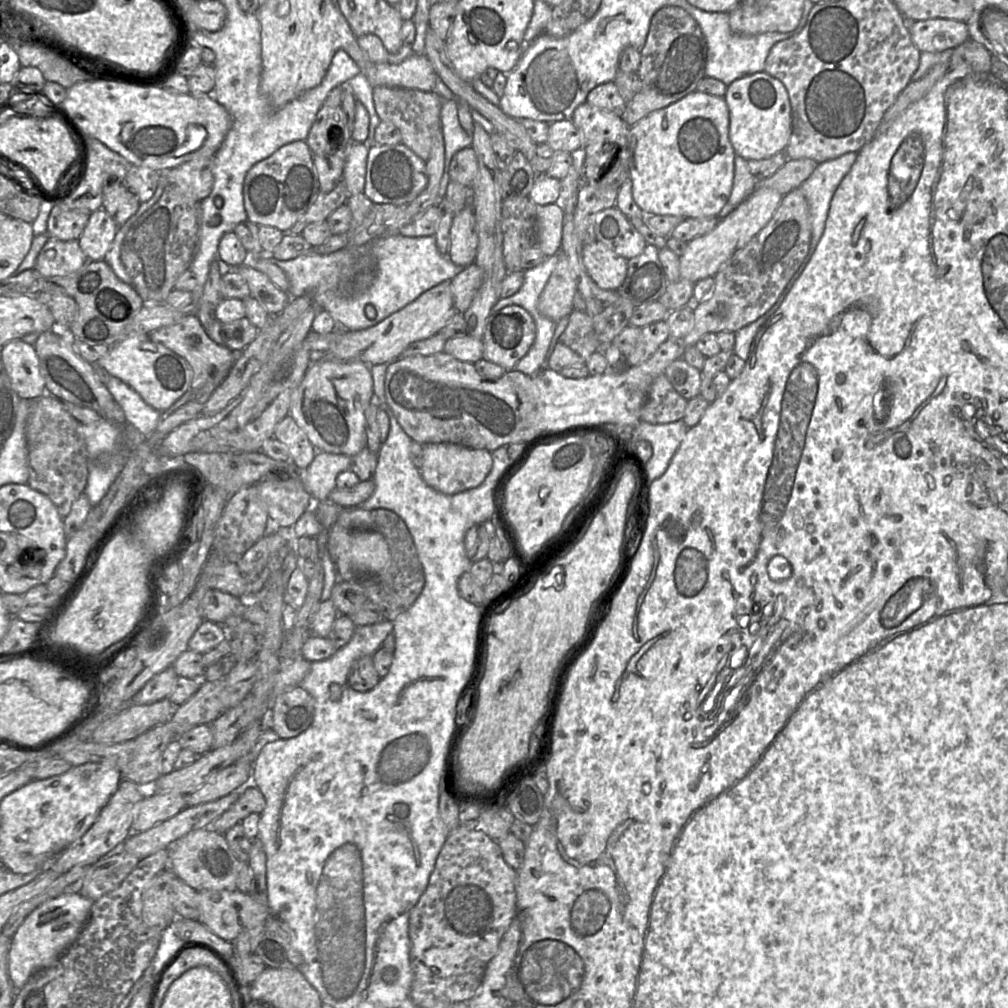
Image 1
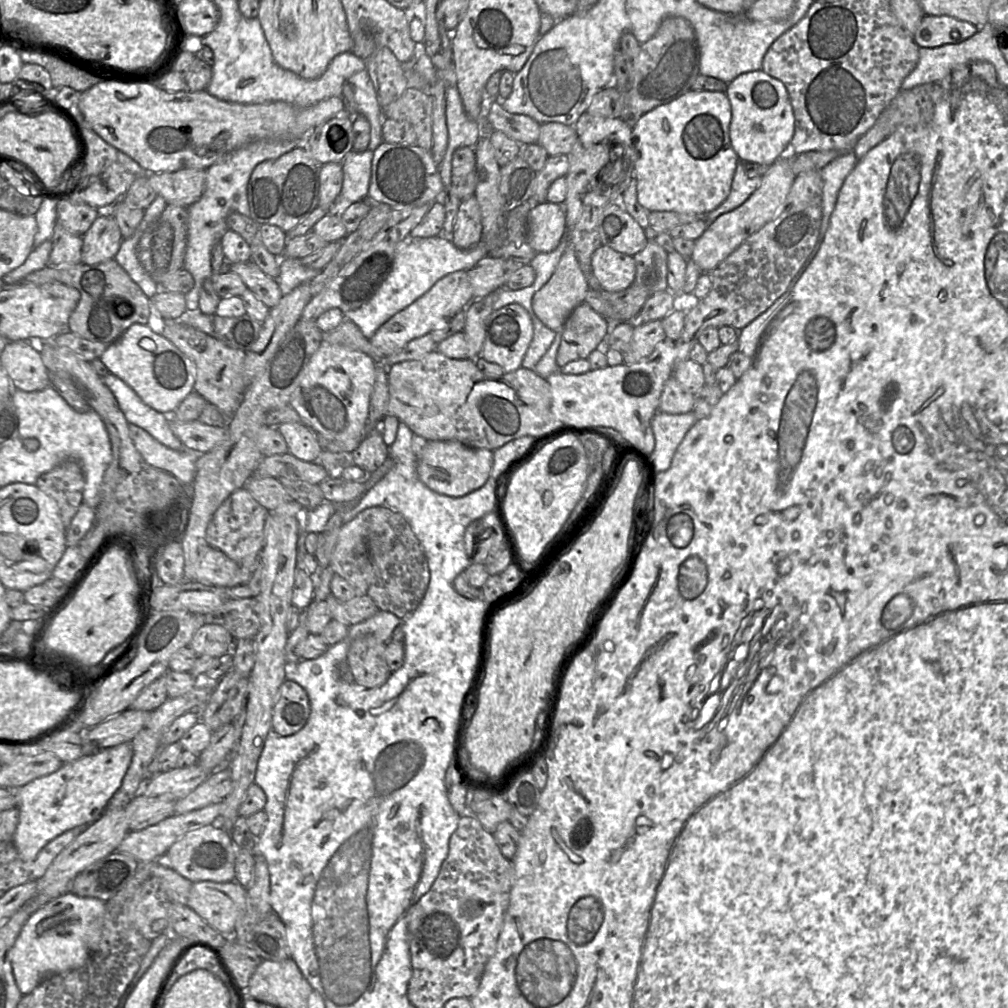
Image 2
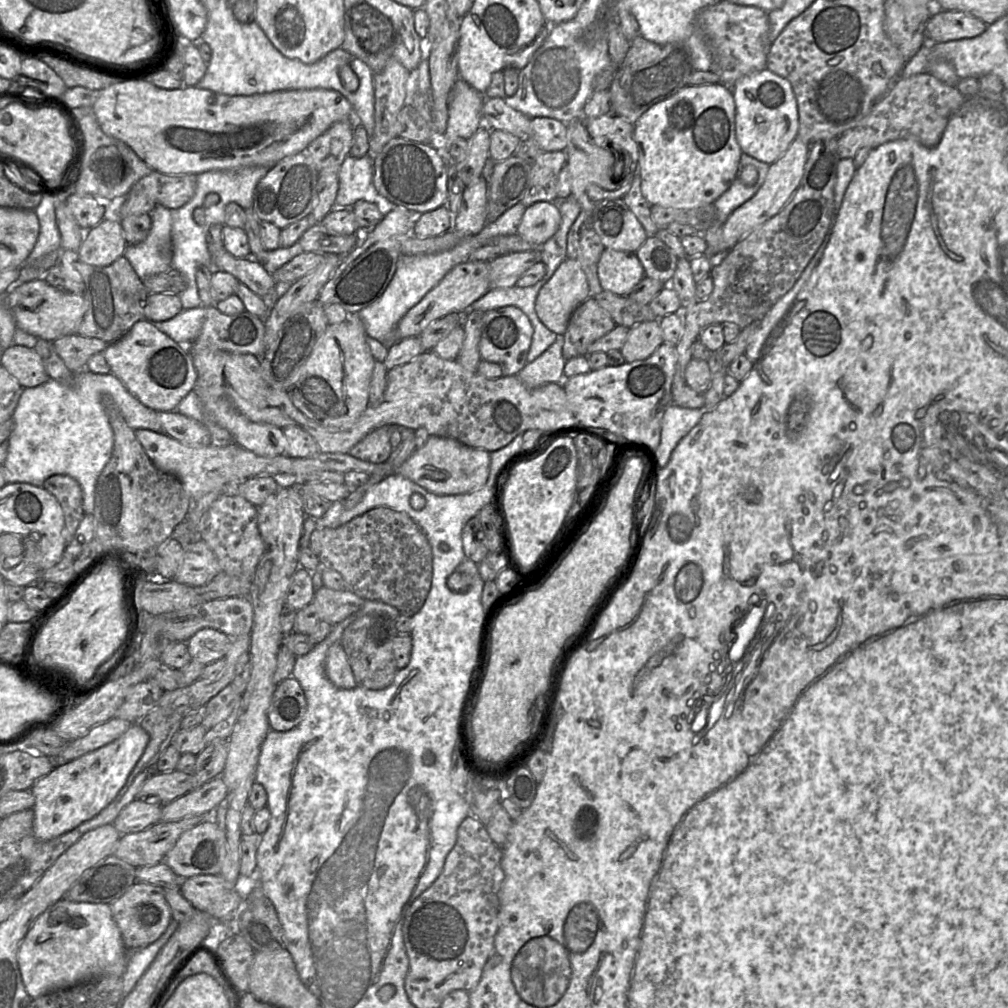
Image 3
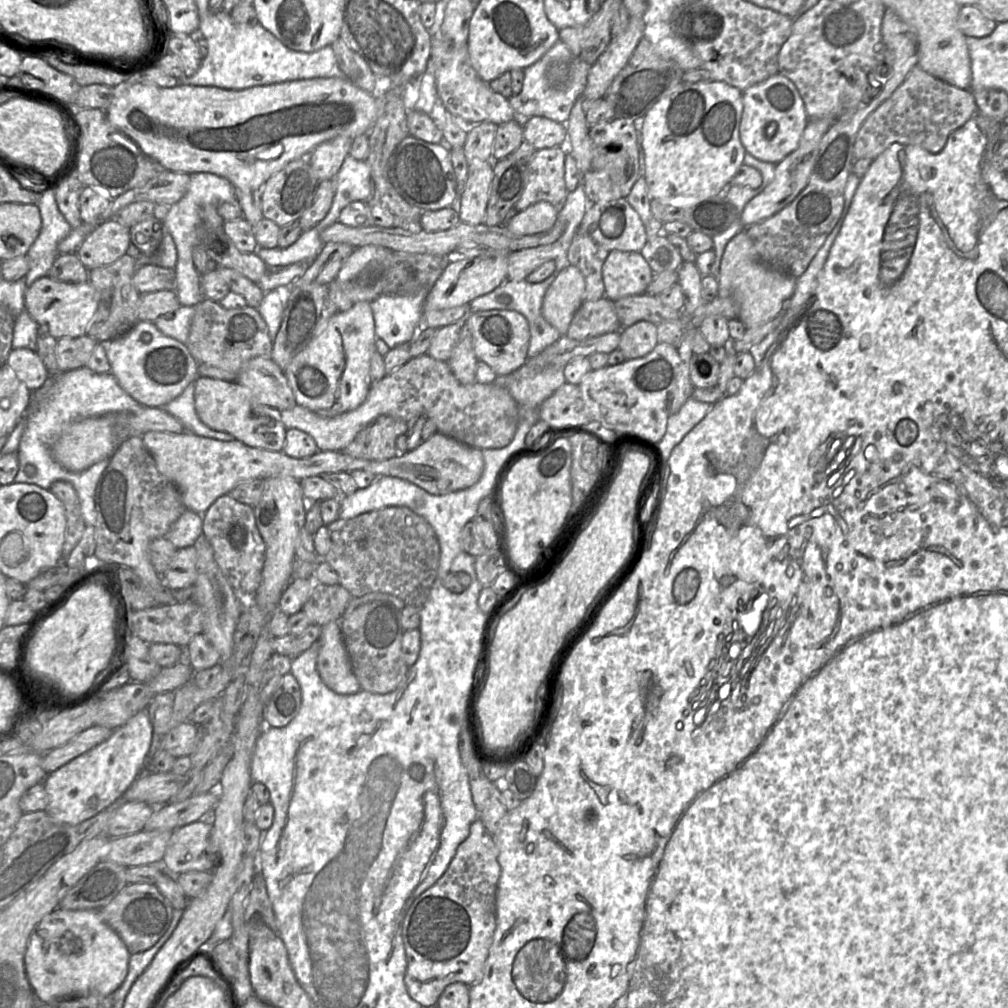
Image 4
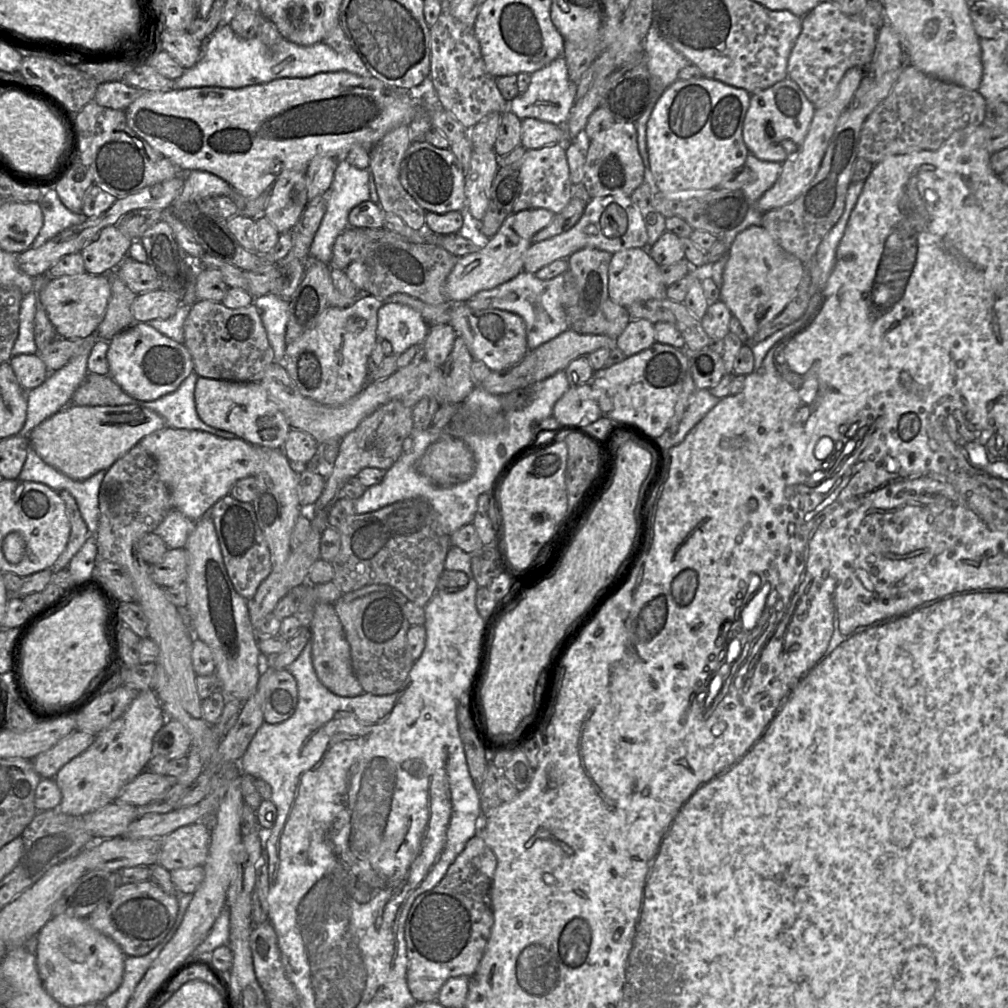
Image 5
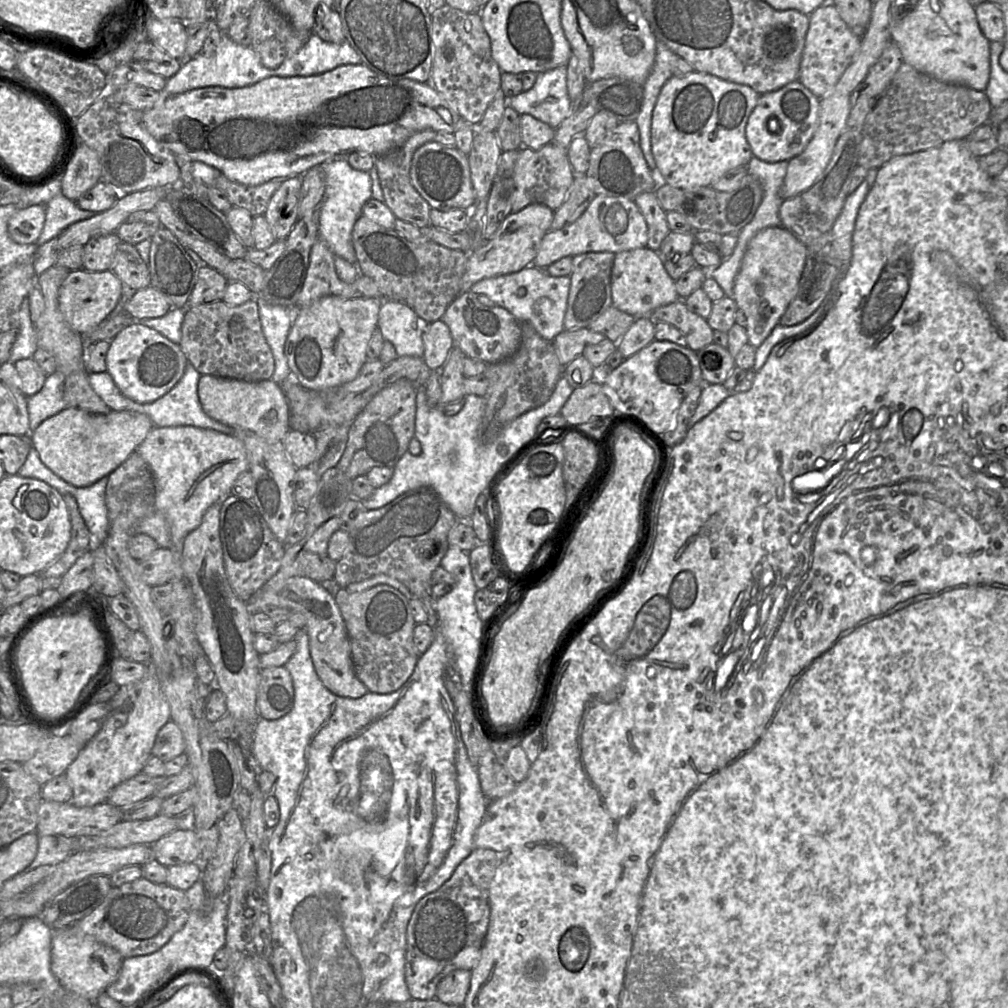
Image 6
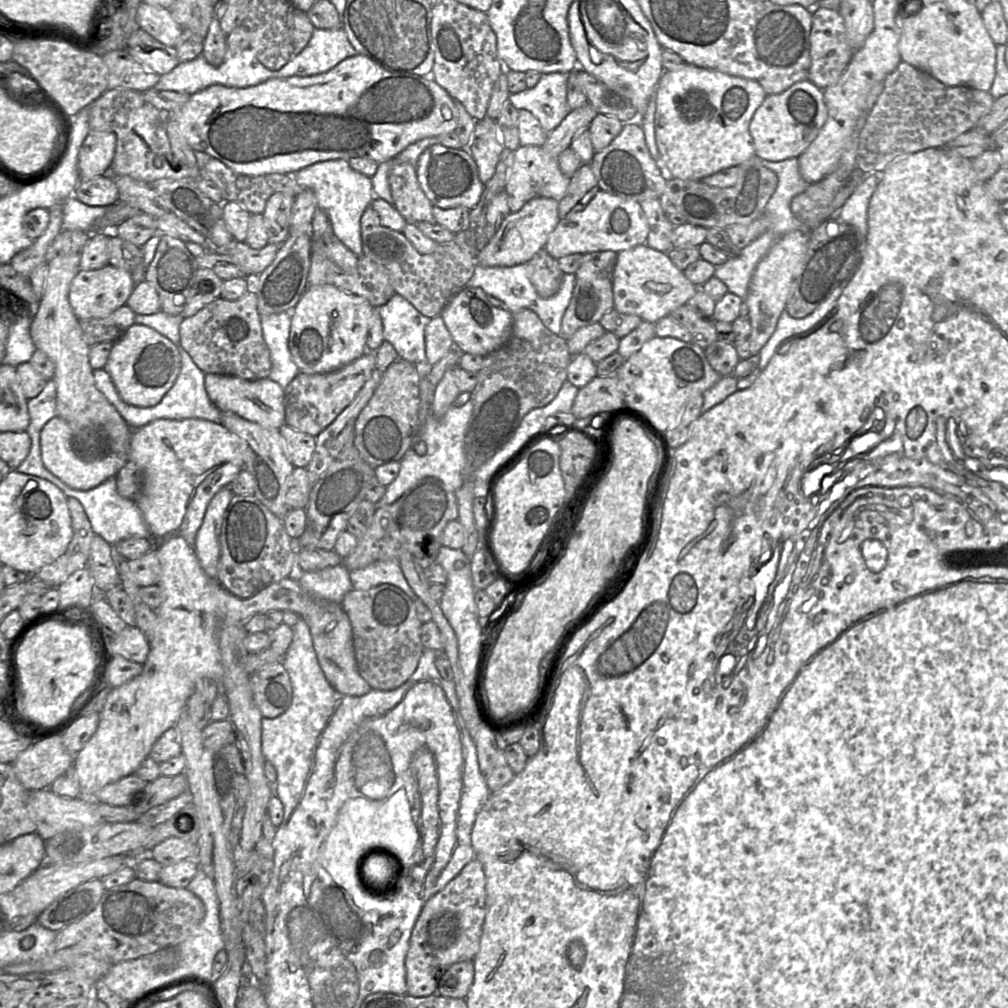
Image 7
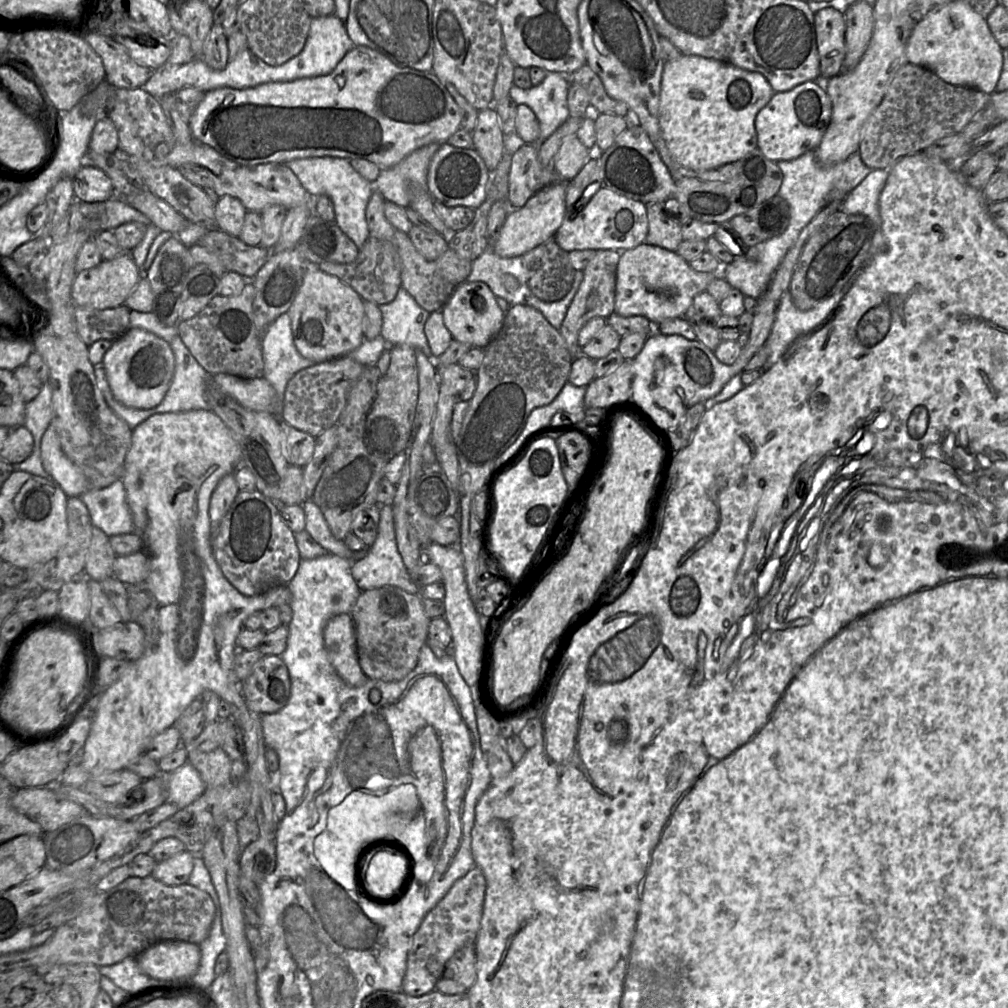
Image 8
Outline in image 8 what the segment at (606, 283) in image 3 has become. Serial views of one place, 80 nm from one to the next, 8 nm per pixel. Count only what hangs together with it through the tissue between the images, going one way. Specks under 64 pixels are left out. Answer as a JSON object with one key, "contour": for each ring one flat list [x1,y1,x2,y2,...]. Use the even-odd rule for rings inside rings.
{"contour":[[643,242,635,248,621,251,616,270,615,312,621,316,644,316,653,326,667,319,683,317,691,309,694,297,704,292,715,278,722,278,720,271,697,272,676,252]]}

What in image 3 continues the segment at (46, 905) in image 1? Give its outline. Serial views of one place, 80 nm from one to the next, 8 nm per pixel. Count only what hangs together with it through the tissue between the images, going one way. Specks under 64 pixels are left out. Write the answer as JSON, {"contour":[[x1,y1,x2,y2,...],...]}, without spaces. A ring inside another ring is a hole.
{"contour":[[66,897,34,921,17,954,22,981,32,999,102,975,122,977,128,958,129,950,113,918,110,904,73,902]]}

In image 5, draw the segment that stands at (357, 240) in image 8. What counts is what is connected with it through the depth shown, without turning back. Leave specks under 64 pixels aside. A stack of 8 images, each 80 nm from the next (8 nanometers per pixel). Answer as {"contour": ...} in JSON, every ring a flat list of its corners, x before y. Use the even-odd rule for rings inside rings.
{"contour":[[347,159,338,161,333,182,327,191,326,212,310,247,310,260,330,262,337,237,350,227,349,212,359,203,370,199,369,179,369,168,357,168,351,165]]}

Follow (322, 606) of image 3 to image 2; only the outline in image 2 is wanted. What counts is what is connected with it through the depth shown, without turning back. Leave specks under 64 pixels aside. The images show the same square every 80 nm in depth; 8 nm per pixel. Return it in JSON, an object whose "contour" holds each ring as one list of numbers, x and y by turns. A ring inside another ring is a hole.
{"contour":[[329,595,325,601,332,620,339,621,348,627,369,619,379,610,368,596,356,596,348,601,341,601]]}

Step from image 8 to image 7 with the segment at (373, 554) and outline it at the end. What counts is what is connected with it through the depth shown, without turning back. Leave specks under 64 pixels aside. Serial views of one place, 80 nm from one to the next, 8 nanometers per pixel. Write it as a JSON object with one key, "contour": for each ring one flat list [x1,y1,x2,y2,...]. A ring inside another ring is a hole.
{"contour":[[397,559,377,561,350,571,353,590,369,590,381,584,390,584,401,589,412,601,419,599,408,584]]}

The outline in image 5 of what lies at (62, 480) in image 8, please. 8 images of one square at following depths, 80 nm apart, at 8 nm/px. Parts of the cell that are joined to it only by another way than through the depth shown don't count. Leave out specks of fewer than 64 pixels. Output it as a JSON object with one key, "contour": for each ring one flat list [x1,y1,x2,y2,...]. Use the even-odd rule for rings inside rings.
{"contour":[[69,404,44,420,29,434,30,446,48,465,75,480,107,470,140,440,166,427,156,412,137,404,77,406]]}

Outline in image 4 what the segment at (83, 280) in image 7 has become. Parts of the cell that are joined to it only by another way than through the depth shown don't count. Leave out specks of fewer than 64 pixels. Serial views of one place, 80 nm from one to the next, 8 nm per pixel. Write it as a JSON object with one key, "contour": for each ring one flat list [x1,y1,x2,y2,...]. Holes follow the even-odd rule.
{"contour":[[45,276,26,289,24,305,38,325,47,325,50,334,56,339,61,339,87,335,86,329,97,310,98,301,97,293,89,281,65,283]]}

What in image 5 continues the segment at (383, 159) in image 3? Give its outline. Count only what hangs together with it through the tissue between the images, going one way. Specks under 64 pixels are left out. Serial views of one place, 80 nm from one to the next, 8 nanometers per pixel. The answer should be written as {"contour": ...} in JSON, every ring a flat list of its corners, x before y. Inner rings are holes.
{"contour":[[414,141,400,164,399,179,404,189,426,211,446,213,466,208,465,171,449,148,438,148,426,141]]}

